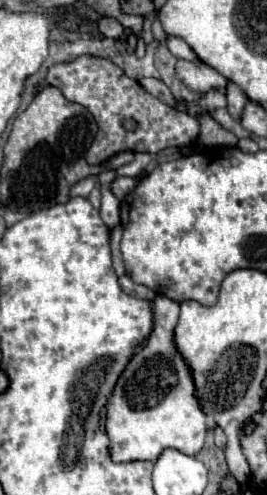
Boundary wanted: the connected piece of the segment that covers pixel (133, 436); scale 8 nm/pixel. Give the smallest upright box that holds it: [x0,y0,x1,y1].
[106,295,206,463]

